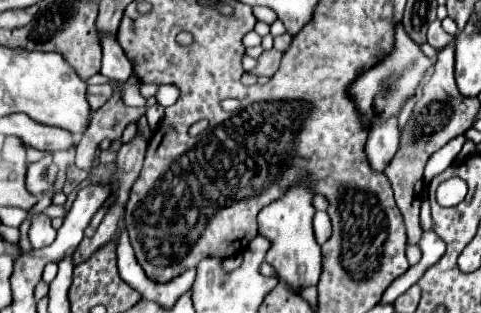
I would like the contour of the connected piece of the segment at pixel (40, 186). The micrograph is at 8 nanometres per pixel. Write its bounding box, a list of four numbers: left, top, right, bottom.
[26,153,57,195]

